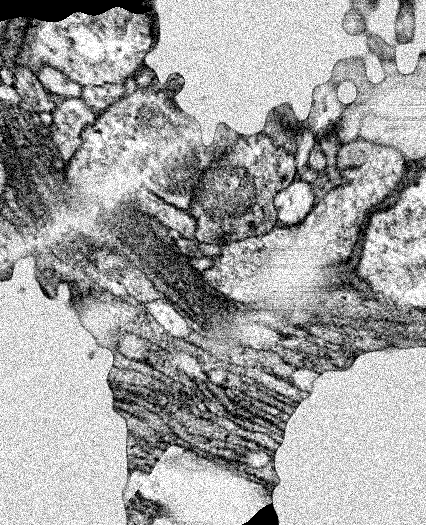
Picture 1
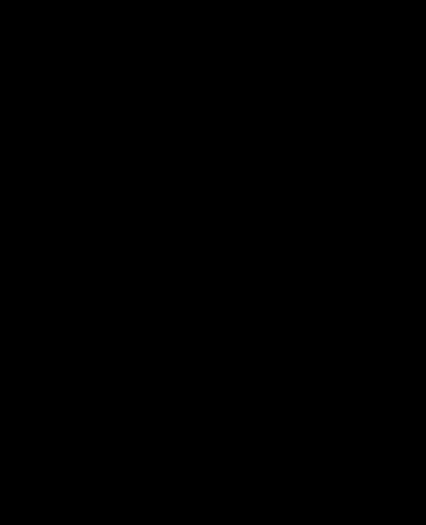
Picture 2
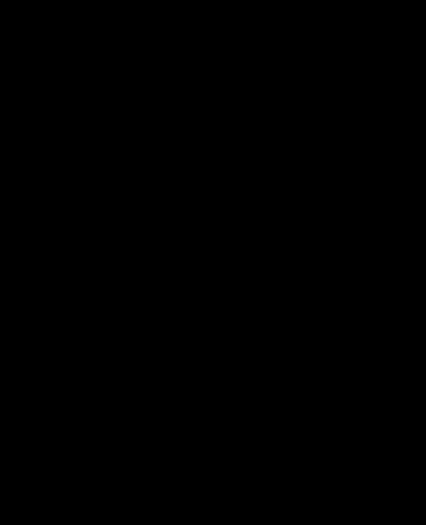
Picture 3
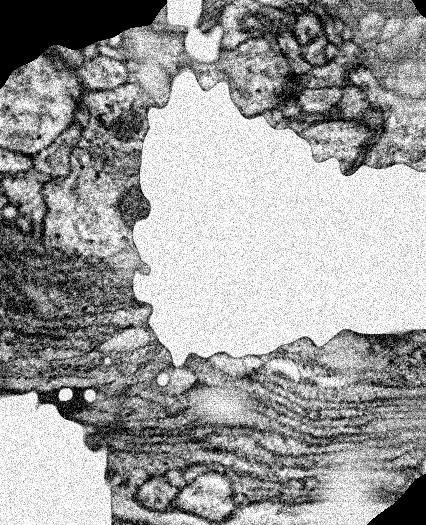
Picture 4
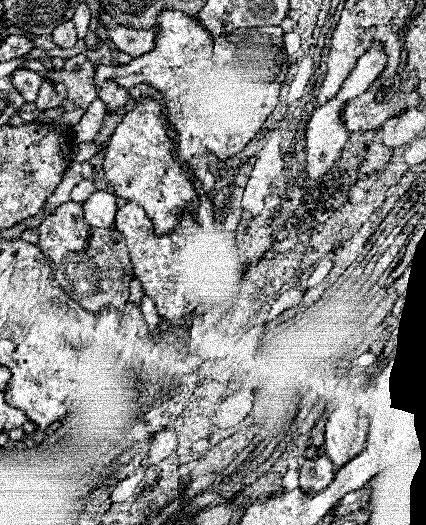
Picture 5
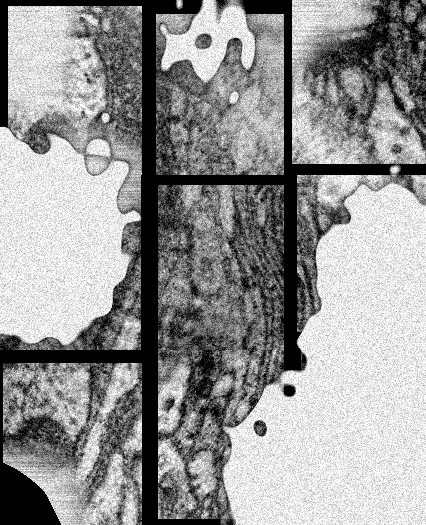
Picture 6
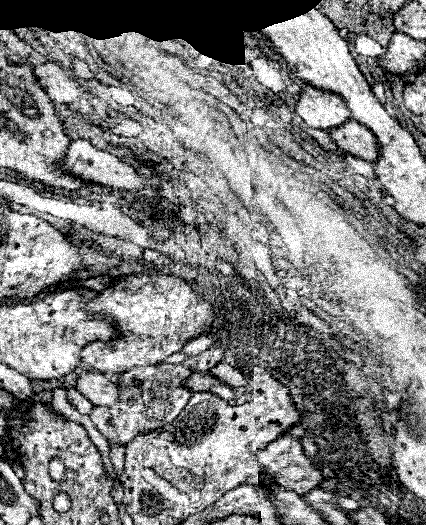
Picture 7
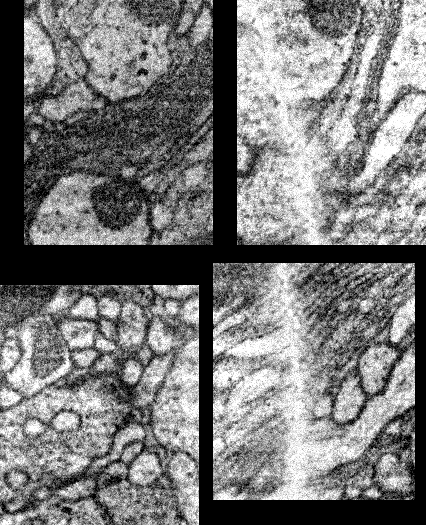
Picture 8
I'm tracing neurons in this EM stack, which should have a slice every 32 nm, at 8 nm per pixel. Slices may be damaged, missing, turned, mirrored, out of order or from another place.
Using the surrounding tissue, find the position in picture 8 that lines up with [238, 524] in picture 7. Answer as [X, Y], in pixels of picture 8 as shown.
[45, 61]

